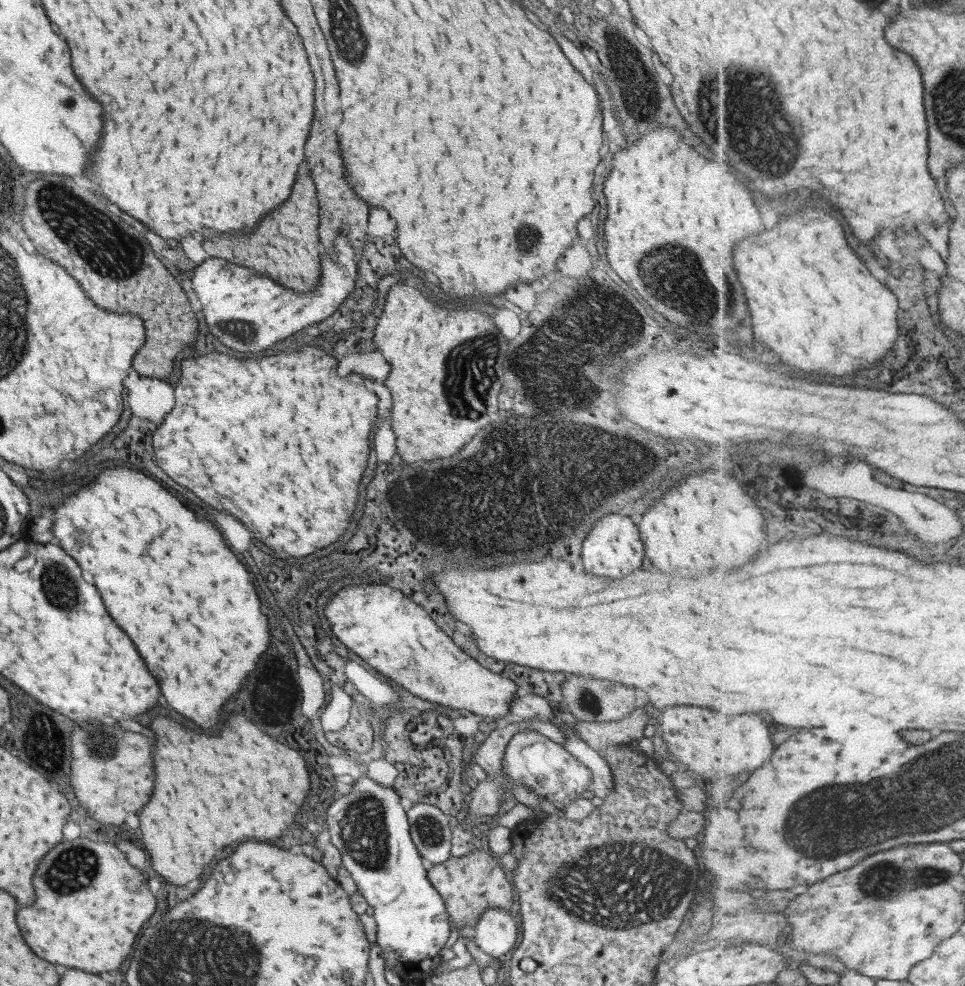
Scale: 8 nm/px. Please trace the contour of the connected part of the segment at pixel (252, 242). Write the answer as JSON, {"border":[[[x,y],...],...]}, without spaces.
{"border":[[[299,174],[289,198],[271,214],[267,214],[251,234],[229,236],[227,244],[225,236],[217,236],[215,244],[209,244],[209,257],[219,254],[225,258],[231,252],[231,260],[235,260],[237,264],[260,272],[264,277],[275,280],[282,288],[290,288],[297,293],[308,292],[317,286],[322,249],[318,239],[318,200],[315,188],[307,174]]]}

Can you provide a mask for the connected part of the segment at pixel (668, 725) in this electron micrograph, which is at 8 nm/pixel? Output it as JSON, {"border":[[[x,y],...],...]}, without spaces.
{"border":[[[671,706],[663,712],[660,710],[657,720],[668,755],[701,777],[741,776],[743,772],[753,772],[767,764],[775,750],[771,728],[759,714],[729,716],[693,706]]]}

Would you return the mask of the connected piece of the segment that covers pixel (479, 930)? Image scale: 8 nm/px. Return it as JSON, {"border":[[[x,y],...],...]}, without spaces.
{"border":[[[486,908],[470,929],[473,942],[491,957],[498,958],[513,948],[517,928],[505,908]]]}

